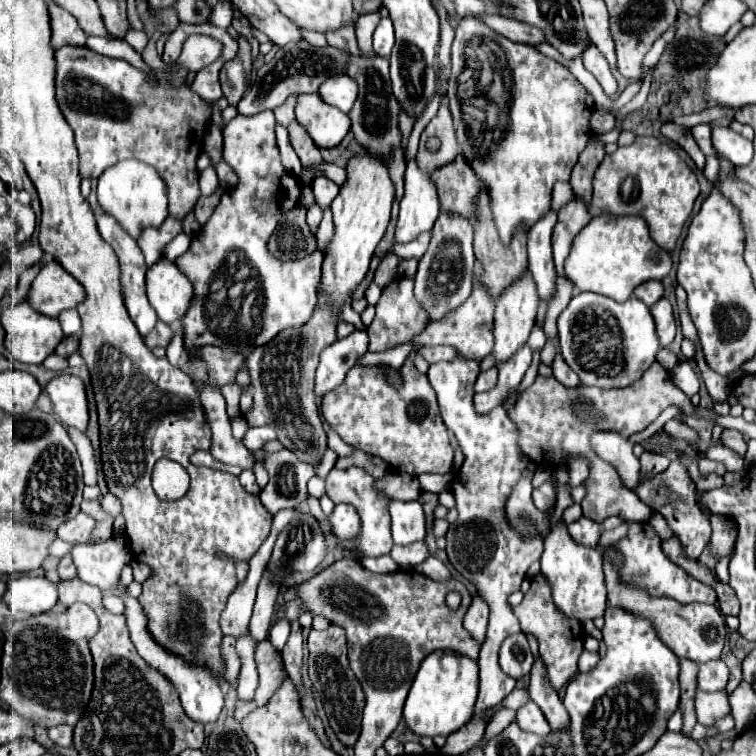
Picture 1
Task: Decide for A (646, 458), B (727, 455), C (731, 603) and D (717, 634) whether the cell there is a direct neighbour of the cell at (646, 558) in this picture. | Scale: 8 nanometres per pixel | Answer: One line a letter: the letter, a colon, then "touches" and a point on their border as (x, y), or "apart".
A: apart
B: apart
C: touches (715, 593)
D: touches (658, 597)

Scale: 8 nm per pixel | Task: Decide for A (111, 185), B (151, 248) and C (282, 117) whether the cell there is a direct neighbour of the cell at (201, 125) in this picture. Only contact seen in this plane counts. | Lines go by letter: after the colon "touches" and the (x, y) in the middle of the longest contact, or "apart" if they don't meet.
A: touches (148, 165)
B: touches (175, 218)
C: apart

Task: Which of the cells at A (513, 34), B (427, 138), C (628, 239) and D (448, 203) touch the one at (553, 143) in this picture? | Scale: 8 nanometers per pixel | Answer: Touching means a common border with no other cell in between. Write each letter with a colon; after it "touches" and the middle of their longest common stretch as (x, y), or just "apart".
A: touches (504, 35)
B: touches (453, 124)
C: apart
D: touches (470, 166)

